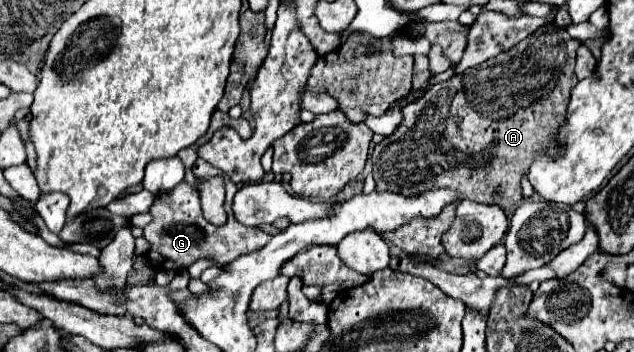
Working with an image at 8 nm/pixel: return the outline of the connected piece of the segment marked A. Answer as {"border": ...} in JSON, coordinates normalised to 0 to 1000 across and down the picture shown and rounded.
{"border":[[[863,68],[860,85],[850,80],[850,91],[841,91],[812,136],[680,244],[664,278],[636,307],[629,364],[588,420],[591,540],[661,557],[677,540],[711,534],[724,563],[787,580],[797,602],[812,591],[825,568],[822,511],[841,455],[879,432],[872,381],[894,347],[901,256],[913,233],[907,222],[907,148],[913,131],[916,119],[901,108],[888,80]]]}

